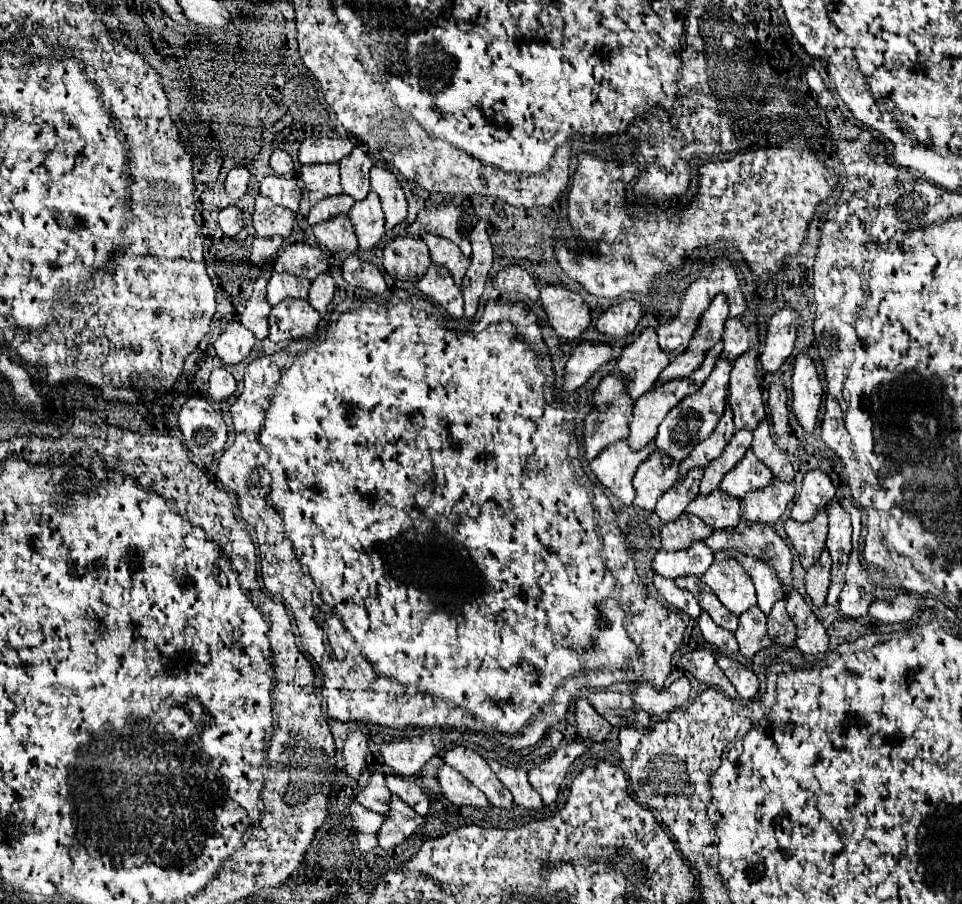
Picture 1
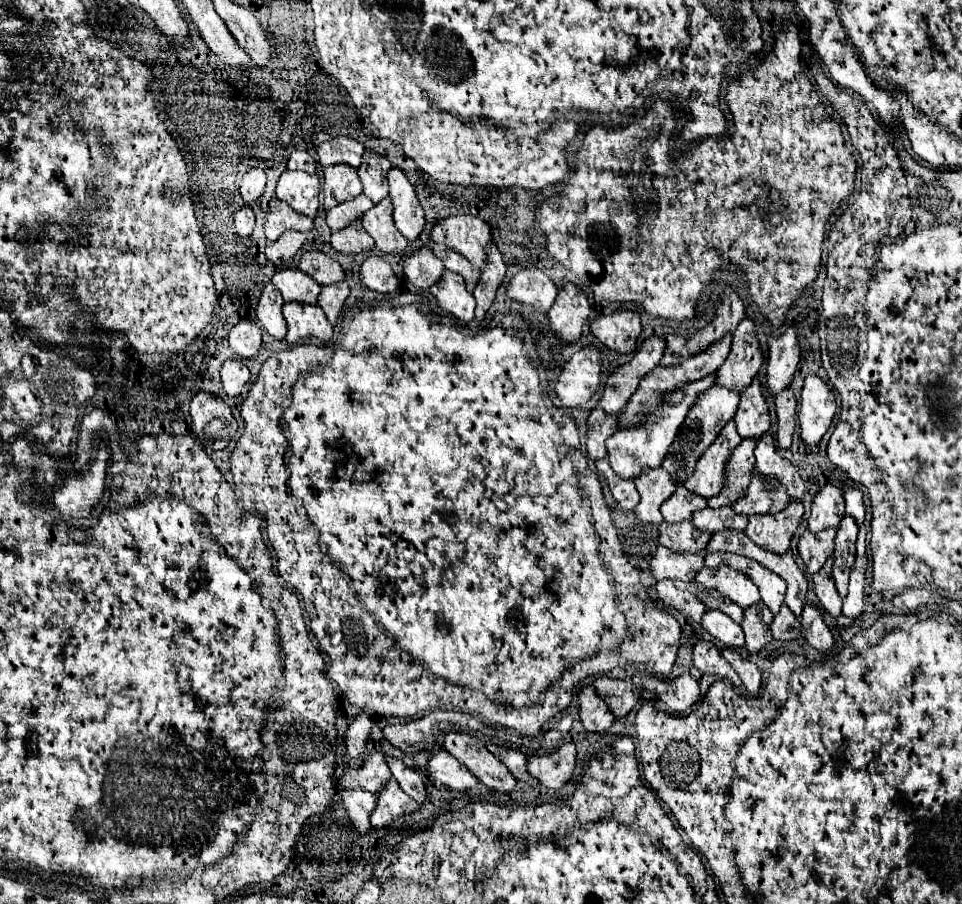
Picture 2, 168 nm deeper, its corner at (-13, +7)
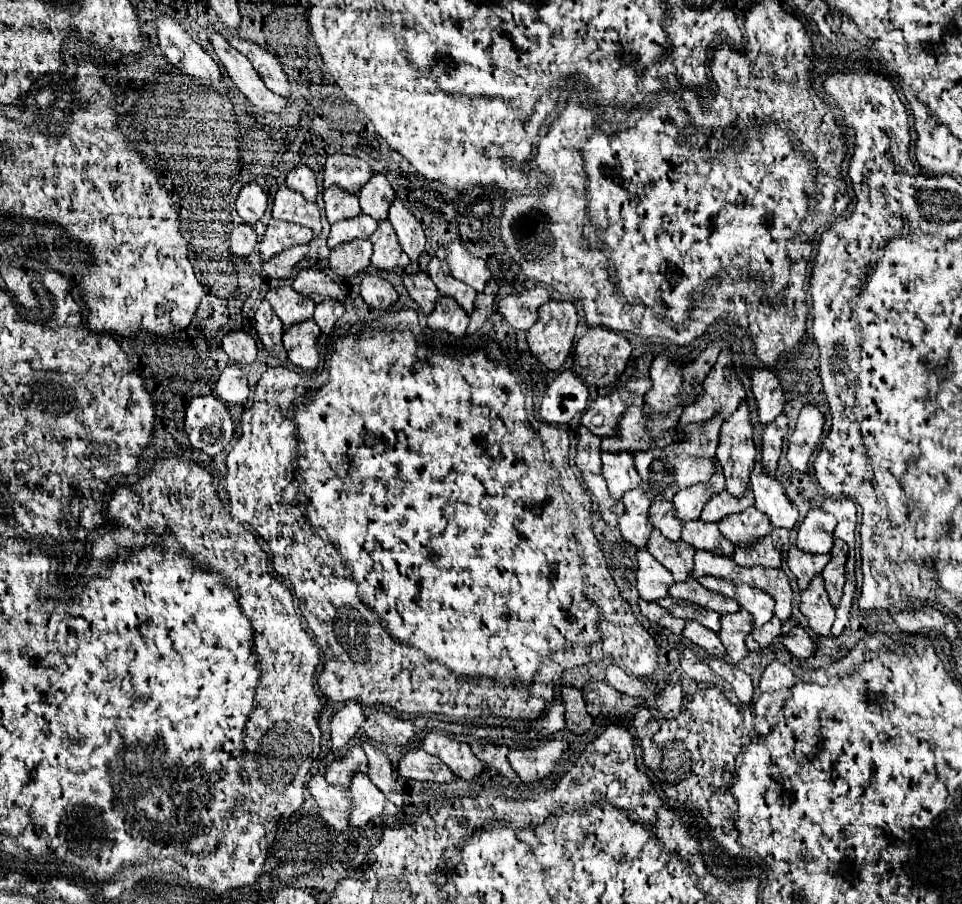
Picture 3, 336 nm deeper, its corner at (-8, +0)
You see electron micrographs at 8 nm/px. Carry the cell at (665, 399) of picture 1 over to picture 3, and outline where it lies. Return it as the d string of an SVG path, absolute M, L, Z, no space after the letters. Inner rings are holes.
M602 452L602 476L608 482L610 496L616 500L620 500L624 492L628 492L630 488L638 488L640 484L640 476L634 468L630 452Z

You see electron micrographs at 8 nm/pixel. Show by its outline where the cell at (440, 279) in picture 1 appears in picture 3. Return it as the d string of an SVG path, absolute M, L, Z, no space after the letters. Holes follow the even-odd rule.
M446 296L438 298L434 312L428 316L428 330L448 332L456 338L462 338L466 334L468 324L468 314L462 312L462 308L458 308L458 304Z

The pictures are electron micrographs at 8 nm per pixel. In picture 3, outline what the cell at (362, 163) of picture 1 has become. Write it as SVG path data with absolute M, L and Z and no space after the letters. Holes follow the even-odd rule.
M374 174L374 178L360 190L358 198L362 212L372 216L376 222L382 222L388 218L388 208L396 200L396 194L384 174Z

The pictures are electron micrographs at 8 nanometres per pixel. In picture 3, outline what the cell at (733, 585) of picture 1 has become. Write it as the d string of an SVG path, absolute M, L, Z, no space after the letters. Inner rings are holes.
M692 578L686 580L686 582L680 582L680 584L672 584L668 588L668 594L672 598L680 598L680 600L686 600L690 604L696 604L696 606L702 606L702 608L710 608L710 610L716 610L720 614L726 614L726 612L738 612L740 606L738 602L734 600L728 600L720 594L714 594L706 588L702 588L698 582L694 582Z

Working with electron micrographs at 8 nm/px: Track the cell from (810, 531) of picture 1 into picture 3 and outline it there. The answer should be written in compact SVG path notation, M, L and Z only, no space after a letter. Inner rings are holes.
M792 546L788 552L788 568L792 570L800 590L806 590L810 580L816 574L820 574L828 562L830 562L830 554L806 554L796 546Z

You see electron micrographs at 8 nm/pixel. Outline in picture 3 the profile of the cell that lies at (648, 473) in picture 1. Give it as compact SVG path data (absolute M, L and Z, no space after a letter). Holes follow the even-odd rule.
M634 488L622 496L622 502L626 506L624 514L618 518L618 528L622 532L622 540L636 548L644 548L648 542L648 536L652 532L652 524L648 522L648 508L650 500L648 496L640 490Z

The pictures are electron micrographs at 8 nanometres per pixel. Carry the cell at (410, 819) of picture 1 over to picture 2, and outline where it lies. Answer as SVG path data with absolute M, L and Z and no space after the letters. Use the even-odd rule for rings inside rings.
M391 777L387 787L377 797L377 809L371 815L371 825L375 829L385 829L395 819L415 813L419 809L421 809L421 805L417 801L413 801L411 795L403 793L403 789L399 789L399 783Z

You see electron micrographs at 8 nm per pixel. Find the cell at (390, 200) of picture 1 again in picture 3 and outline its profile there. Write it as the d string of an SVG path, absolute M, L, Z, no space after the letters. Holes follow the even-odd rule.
M396 200L392 204L388 220L394 226L394 232L398 236L402 250L410 256L410 260L418 260L418 256L424 252L424 244L426 244L422 224L404 208L404 204L400 200Z

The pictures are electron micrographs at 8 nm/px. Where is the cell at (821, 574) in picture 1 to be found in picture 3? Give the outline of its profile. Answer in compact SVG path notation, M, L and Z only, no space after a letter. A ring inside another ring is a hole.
M816 576L810 586L800 596L800 612L806 616L808 626L818 636L830 636L830 628L834 622L834 608L824 590L822 576Z

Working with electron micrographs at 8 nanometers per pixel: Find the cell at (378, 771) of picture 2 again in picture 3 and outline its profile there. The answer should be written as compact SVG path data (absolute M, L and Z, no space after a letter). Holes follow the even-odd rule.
M352 746L344 756L332 760L328 766L326 766L326 780L330 784L342 784L342 786L348 786L350 784L350 778L356 774L356 772L368 772L368 764L366 764L366 754L362 752L360 746Z

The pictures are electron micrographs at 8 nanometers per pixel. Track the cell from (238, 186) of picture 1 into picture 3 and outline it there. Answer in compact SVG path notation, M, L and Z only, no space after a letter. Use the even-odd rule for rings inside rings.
M254 182L246 184L246 186L240 190L238 200L236 200L236 212L238 212L238 216L240 216L246 224L250 224L250 226L254 226L254 224L262 218L266 206L268 206L268 196L266 196L266 192L264 192L258 184L254 184Z

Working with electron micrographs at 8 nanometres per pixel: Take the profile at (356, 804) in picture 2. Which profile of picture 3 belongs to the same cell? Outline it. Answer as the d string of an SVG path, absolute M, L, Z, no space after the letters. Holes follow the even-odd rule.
M314 774L308 782L308 790L312 798L318 804L320 816L326 824L334 830L346 830L348 828L348 816L350 816L350 792L346 786L332 786L326 782L322 774Z

